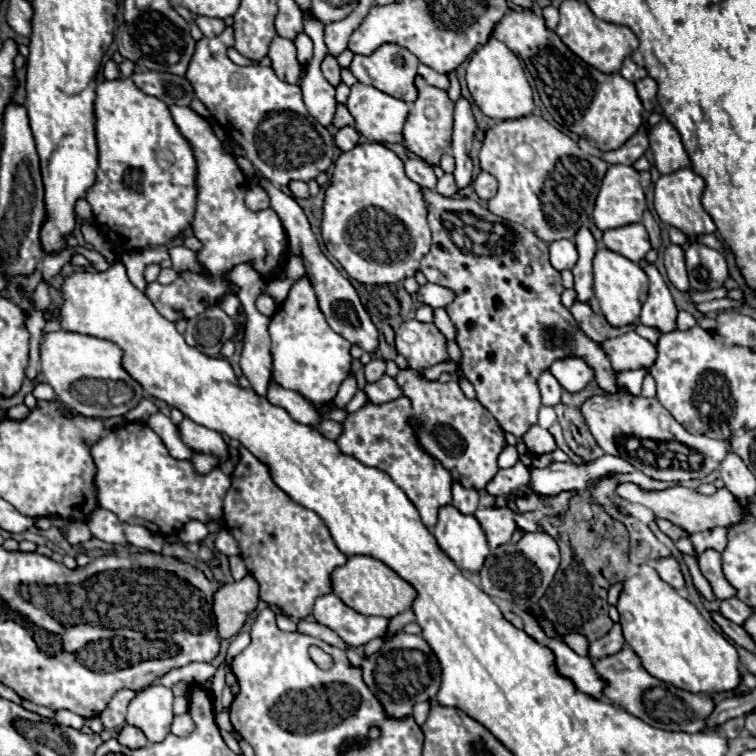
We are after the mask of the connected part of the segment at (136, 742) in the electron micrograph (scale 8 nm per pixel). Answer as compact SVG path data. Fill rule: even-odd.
M124 726L118 734L118 742L128 746L128 748L144 748L148 744L148 738L144 736L144 732L140 728Z

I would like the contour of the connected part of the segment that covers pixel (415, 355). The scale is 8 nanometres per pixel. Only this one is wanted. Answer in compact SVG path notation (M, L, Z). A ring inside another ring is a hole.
M414 318L396 330L396 350L416 370L430 368L448 358L444 334L434 324L422 324Z

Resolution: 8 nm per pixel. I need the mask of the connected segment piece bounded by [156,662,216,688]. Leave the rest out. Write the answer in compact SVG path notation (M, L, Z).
M192 662L186 664L182 668L174 668L162 676L156 678L156 684L164 684L168 688L172 688L176 682L206 682L208 678L212 678L216 674L216 668L212 664L206 662Z

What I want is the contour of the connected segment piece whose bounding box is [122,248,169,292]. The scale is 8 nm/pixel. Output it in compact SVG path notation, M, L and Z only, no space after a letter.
M146 248L136 250L136 252L126 252L126 254L122 256L122 262L124 262L124 266L126 266L126 272L130 274L130 282L132 282L138 290L146 292L146 280L144 280L144 276L142 276L144 268L146 268L148 264L158 264L160 260L168 258L169 253L163 248Z

